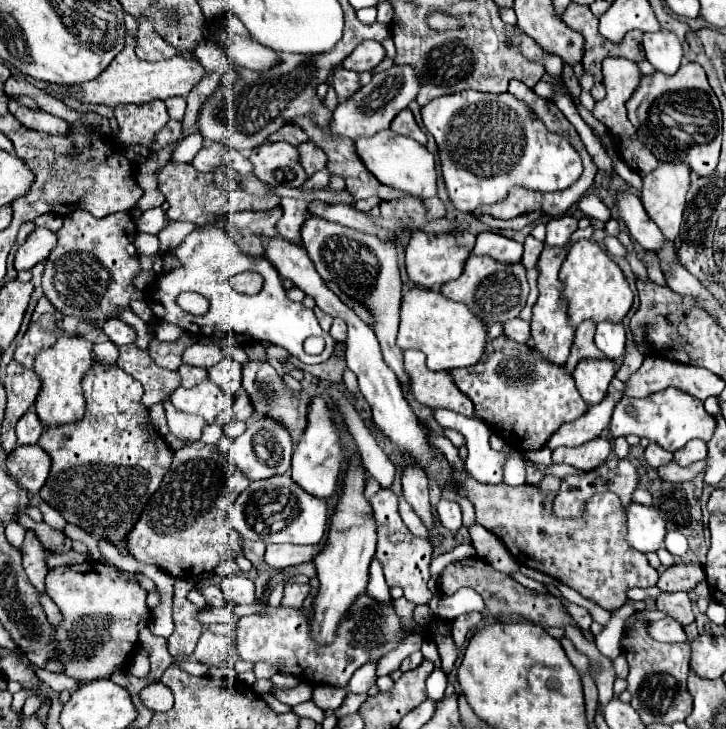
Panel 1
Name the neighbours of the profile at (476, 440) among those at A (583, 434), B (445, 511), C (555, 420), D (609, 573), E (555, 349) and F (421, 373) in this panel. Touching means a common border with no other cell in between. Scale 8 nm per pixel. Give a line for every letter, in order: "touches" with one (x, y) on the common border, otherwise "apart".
A: apart
B: apart
C: touches (485, 422)
D: touches (480, 481)
E: apart
F: touches (455, 411)

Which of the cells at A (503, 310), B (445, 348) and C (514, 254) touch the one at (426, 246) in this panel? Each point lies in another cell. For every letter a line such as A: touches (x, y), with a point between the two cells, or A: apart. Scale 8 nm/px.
A: touches (456, 277)
B: touches (427, 289)
C: touches (474, 245)

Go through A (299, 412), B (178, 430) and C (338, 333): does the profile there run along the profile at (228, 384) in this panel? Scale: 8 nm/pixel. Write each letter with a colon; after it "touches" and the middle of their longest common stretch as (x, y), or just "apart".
A: touches (241, 376)
B: apart
C: apart

